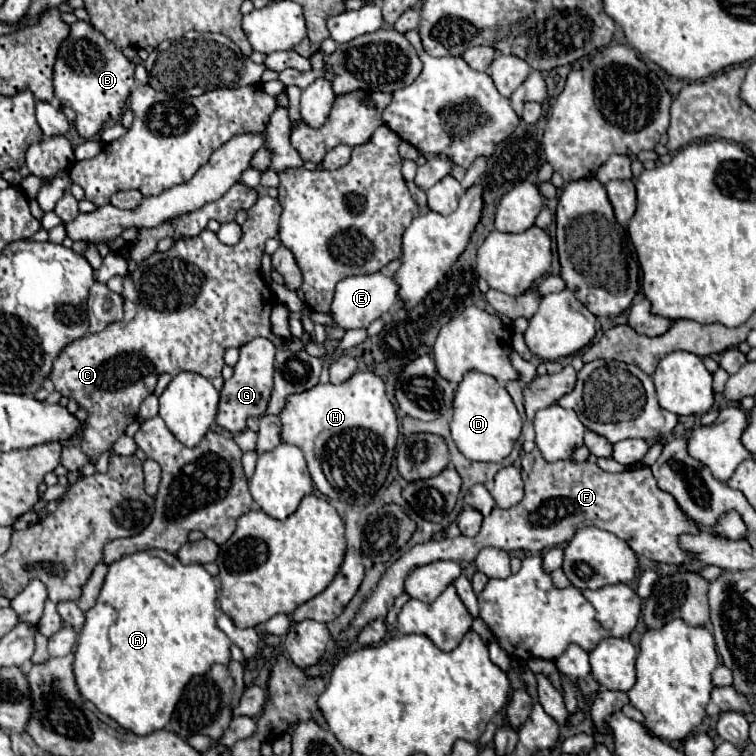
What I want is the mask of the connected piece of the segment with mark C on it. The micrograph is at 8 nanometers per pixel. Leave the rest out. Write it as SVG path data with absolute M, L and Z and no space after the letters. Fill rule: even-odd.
M261 194L259 200L247 210L243 236L235 246L227 246L217 238L215 232L203 230L195 238L177 240L167 252L151 254L133 274L125 276L121 292L125 308L123 320L109 324L97 334L85 334L59 354L59 358L53 362L51 380L63 396L73 398L89 412L81 448L91 462L95 462L101 452L107 452L123 434L127 424L135 420L139 404L153 394L161 374L175 376L183 370L189 370L199 372L205 378L217 378L225 366L223 354L227 348L239 348L257 336L273 338L269 314L275 298L269 290L269 284L261 276L261 258L265 242L279 234L279 218L281 204L275 198Z

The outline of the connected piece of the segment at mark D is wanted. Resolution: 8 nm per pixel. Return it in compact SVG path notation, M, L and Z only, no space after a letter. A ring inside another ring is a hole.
M467 372L463 382L459 384L453 400L453 420L451 420L451 436L457 448L469 458L477 462L501 462L507 458L521 434L521 418L517 408L501 382L493 376L481 372Z

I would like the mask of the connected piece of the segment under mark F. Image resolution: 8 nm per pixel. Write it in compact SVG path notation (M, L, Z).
M535 448L529 454L521 456L521 474L525 482L525 498L513 508L493 508L489 516L485 516L481 532L475 538L457 536L453 540L429 540L425 544L413 546L405 552L381 578L377 590L371 598L365 600L363 608L355 614L351 622L351 630L341 634L341 642L337 652L349 646L359 630L373 622L377 616L385 616L387 610L393 606L395 598L403 594L403 580L407 572L415 566L423 566L435 560L457 560L457 562L471 562L477 558L479 550L485 546L495 546L507 552L513 550L529 550L529 552L543 552L557 544L565 544L571 540L575 530L583 526L595 526L615 534L617 538L625 540L635 554L647 556L655 562L667 564L687 564L691 562L689 554L679 548L677 536L683 532L699 532L695 526L677 506L675 498L667 492L657 488L657 482L649 468L629 468L617 474L603 472L597 464L591 462L571 462L571 460L557 460L547 462L541 452Z

